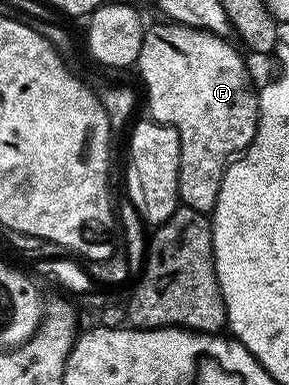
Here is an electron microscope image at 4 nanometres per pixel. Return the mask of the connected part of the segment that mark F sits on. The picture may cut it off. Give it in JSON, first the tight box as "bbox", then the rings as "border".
{"bbox":[137,21,259,213],"border":[[[162,21],[156,27],[148,26],[143,32],[143,44],[139,54],[137,72],[143,78],[143,83],[147,86],[147,107],[151,110],[151,115],[156,119],[156,124],[166,125],[172,128],[176,135],[179,136],[179,198],[182,206],[192,207],[194,211],[204,213],[214,212],[215,202],[221,189],[223,175],[227,172],[227,164],[232,162],[236,157],[247,150],[249,144],[255,139],[257,125],[259,124],[259,101],[256,92],[251,91],[251,79],[247,76],[247,67],[243,64],[243,59],[230,47],[228,40],[221,36],[215,36],[208,31],[199,30],[195,27],[183,26],[180,23]]]}

